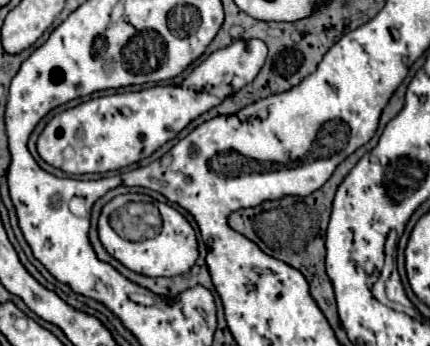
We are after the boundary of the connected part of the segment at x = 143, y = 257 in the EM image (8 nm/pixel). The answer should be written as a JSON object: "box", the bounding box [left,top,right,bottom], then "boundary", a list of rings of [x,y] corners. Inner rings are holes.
{"box":[97,200,199,278],"boundary":[[[153,200],[153,204],[157,206],[159,210],[159,218],[161,218],[161,230],[157,236],[149,238],[149,240],[141,240],[141,242],[131,242],[131,240],[125,240],[121,236],[117,236],[113,232],[113,228],[109,226],[109,206],[105,206],[105,210],[101,212],[99,216],[99,222],[97,222],[97,234],[99,234],[99,240],[101,244],[105,246],[105,250],[115,258],[119,260],[125,268],[137,272],[137,274],[143,274],[143,276],[151,276],[151,278],[157,278],[157,276],[177,276],[177,274],[183,274],[183,272],[189,272],[189,268],[195,264],[199,252],[197,252],[197,238],[195,238],[195,230],[191,228],[191,224],[183,218],[183,214],[179,214],[173,206],[169,204],[161,204],[157,200]]]}

